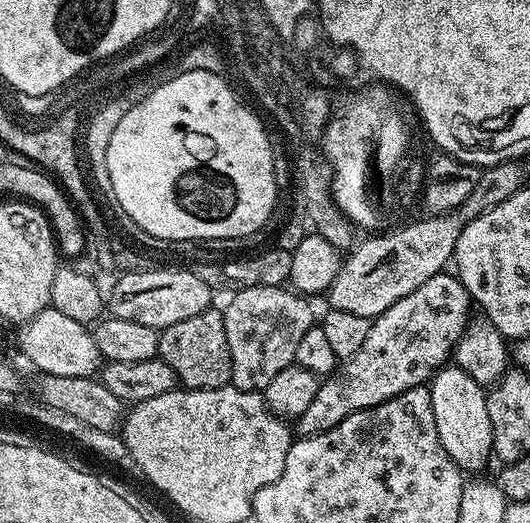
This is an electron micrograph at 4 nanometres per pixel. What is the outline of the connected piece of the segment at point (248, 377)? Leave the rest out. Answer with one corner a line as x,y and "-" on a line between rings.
254,285
238,288
222,312
228,320
234,373
231,384
251,393
263,391
274,375
293,364
302,335
314,328
313,303
307,296
288,287

